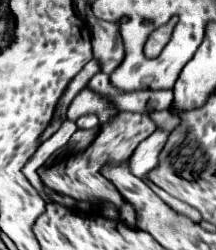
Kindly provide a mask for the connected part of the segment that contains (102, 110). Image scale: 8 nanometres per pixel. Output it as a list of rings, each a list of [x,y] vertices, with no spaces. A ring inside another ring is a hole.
[[[82,90],[68,106],[68,120],[78,120],[84,114],[98,114],[100,124],[102,124],[110,116],[114,116],[116,110],[106,100],[102,100],[98,94],[94,94],[92,90]]]

